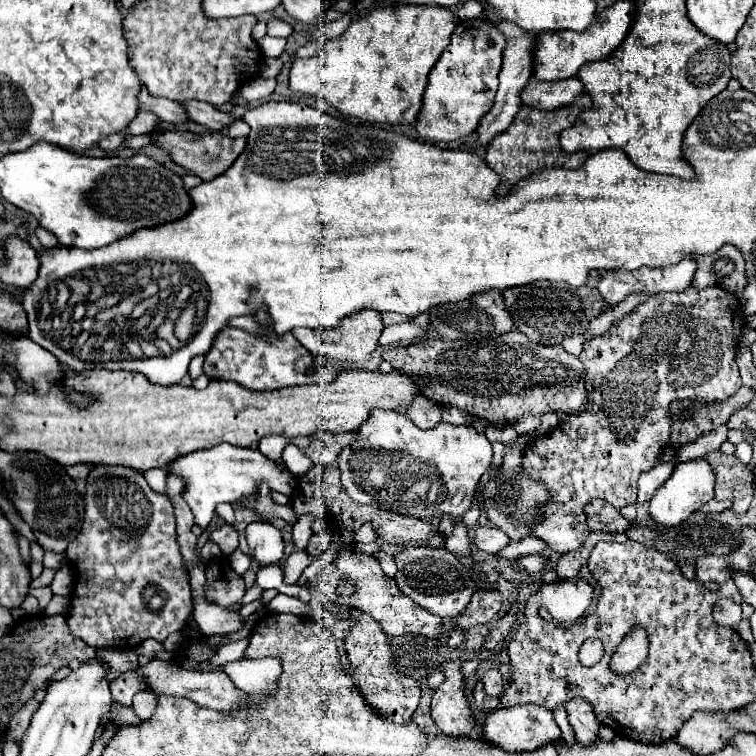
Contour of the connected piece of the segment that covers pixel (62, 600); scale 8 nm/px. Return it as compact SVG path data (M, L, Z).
M53 595L52 601L50 601L48 607L46 607L46 613L48 613L48 615L64 614L64 611L66 611L66 608L68 607L68 597Z

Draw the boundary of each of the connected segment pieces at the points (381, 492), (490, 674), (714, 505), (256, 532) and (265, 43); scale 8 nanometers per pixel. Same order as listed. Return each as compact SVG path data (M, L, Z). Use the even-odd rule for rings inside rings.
M372 411L370 419L356 429L356 441L344 447L338 455L342 485L346 493L360 505L378 507L384 511L416 517L422 521L436 521L442 515L462 517L472 503L454 503L454 495L474 495L480 477L492 463L492 445L486 435L476 433L474 427L440 423L434 429L418 429L404 413L398 411Z
M490 667L486 671L486 675L482 677L482 681L484 681L484 689L486 689L488 695L498 697L502 693L502 689L504 689L504 679L502 679L498 667Z
M712 499L710 503L702 505L700 511L704 511L704 513L720 513L720 511L730 509L730 507L732 507L732 501L716 501L716 499Z
M250 523L246 527L246 541L258 567L274 565L284 555L282 533L270 523Z
M264 37L264 39L258 41L258 45L260 45L260 49L262 49L262 53L264 53L266 57L278 57L278 55L282 55L282 51L284 51L284 39Z

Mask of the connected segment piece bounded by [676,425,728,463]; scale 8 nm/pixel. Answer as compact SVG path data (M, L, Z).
M722 425L722 427L718 427L716 431L698 437L694 443L682 445L682 447L676 451L676 459L682 463L682 461L696 459L696 457L706 457L708 453L720 449L720 445L726 441L726 435L728 435L728 429Z

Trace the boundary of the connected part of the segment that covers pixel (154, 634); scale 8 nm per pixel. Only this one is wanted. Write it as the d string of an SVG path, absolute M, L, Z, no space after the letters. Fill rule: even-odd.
M92 465L90 467L88 479L86 479L86 517L84 517L84 523L82 523L82 529L80 529L78 537L66 549L66 557L76 571L76 585L74 585L74 591L72 591L72 609L68 613L68 627L70 627L70 633L76 639L82 639L86 645L90 645L94 649L102 649L102 647L134 649L136 645L140 645L146 639L156 639L156 641L162 643L170 633L184 629L184 623L186 623L188 615L192 613L192 591L190 591L190 583L188 583L190 577L188 577L188 571L184 567L182 553L180 553L180 547L178 547L178 541L176 541L172 503L166 495L156 493L146 483L142 471L134 471L134 469L122 467L122 465Z

